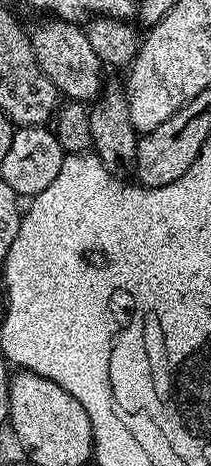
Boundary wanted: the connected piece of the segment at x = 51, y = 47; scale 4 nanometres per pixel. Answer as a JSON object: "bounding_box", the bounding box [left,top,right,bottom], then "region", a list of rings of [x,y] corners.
{"bounding_box":[30,19,104,102],"region":[[[47,19],[42,28],[30,39],[36,52],[37,62],[41,70],[53,82],[53,86],[67,99],[74,102],[90,102],[97,99],[103,91],[102,71],[104,65],[94,52],[85,29],[77,23],[65,22],[62,19]]]}

